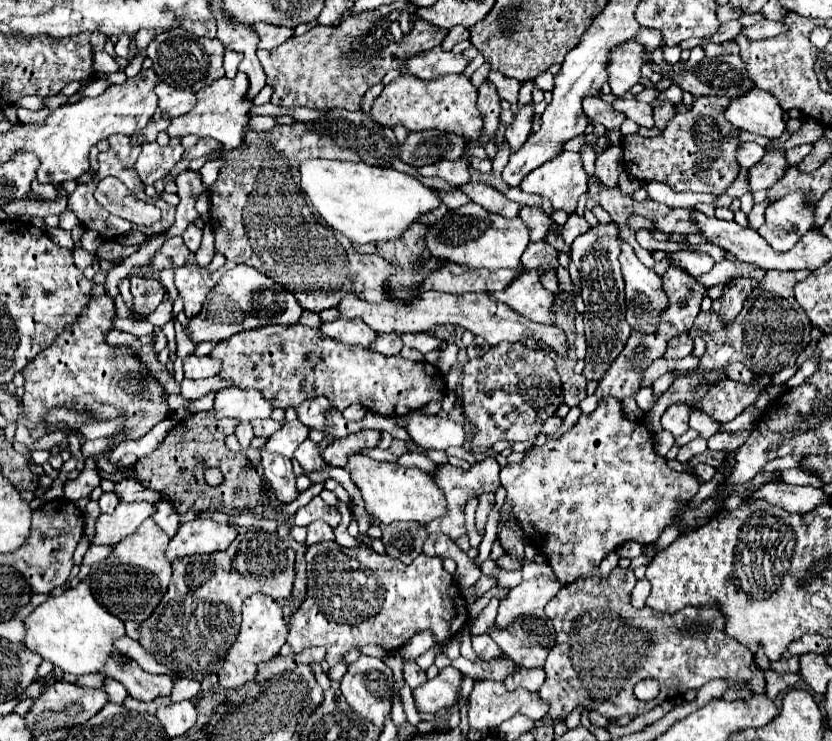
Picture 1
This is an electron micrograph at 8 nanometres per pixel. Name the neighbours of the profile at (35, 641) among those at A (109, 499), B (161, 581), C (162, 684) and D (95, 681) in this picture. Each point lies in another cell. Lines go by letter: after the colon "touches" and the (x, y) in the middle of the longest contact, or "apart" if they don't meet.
A: apart
B: touches (101, 605)
C: touches (118, 664)
D: touches (83, 673)

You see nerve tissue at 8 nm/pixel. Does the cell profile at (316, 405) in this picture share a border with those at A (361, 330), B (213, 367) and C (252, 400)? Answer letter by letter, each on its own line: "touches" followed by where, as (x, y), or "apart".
A: apart
B: apart
C: apart

